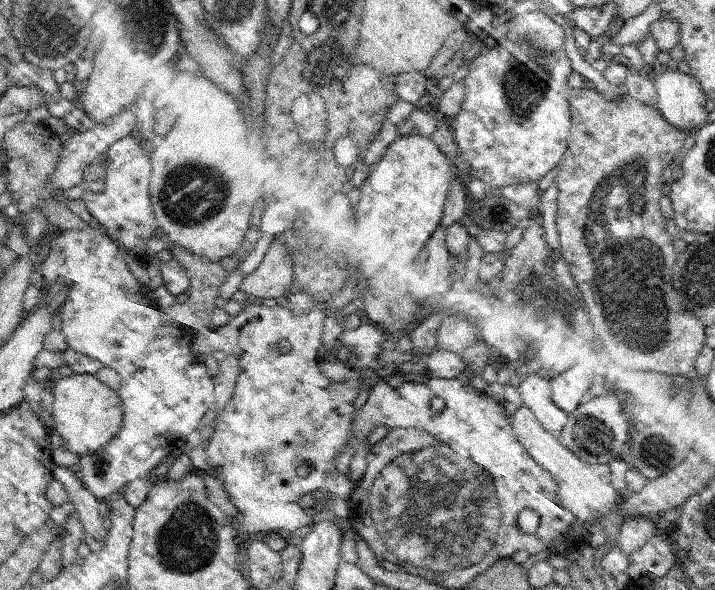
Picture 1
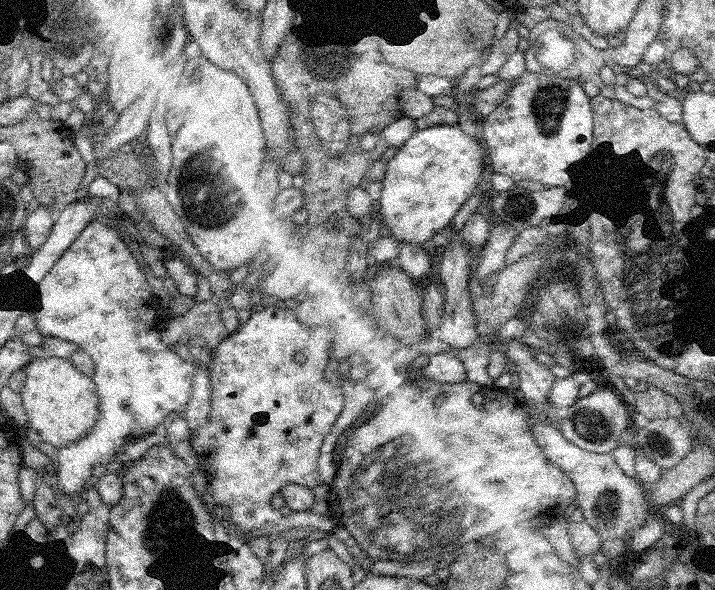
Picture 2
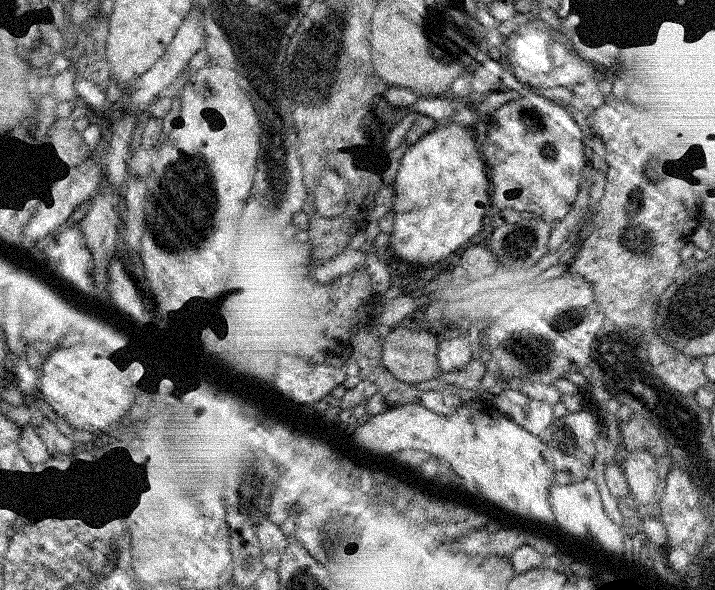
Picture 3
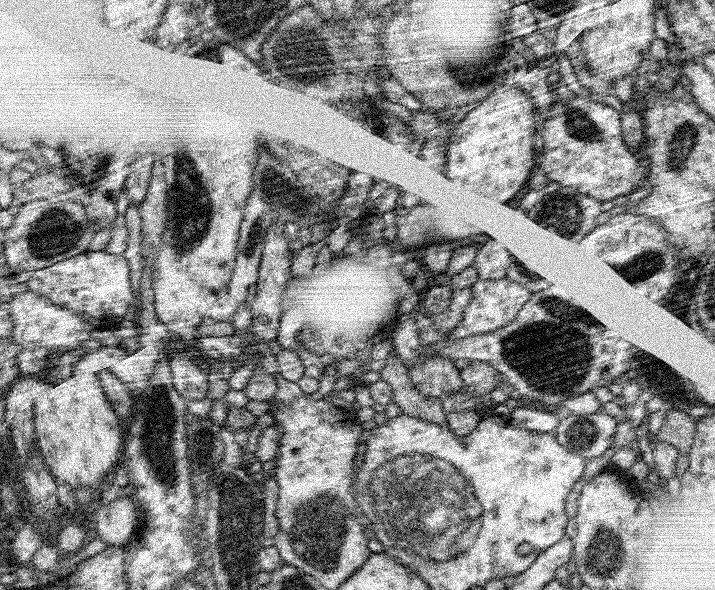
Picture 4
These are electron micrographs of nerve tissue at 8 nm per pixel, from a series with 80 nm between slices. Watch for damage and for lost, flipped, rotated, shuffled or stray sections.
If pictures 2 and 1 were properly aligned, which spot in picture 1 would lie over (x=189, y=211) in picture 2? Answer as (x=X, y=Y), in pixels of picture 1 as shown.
(x=174, y=213)

